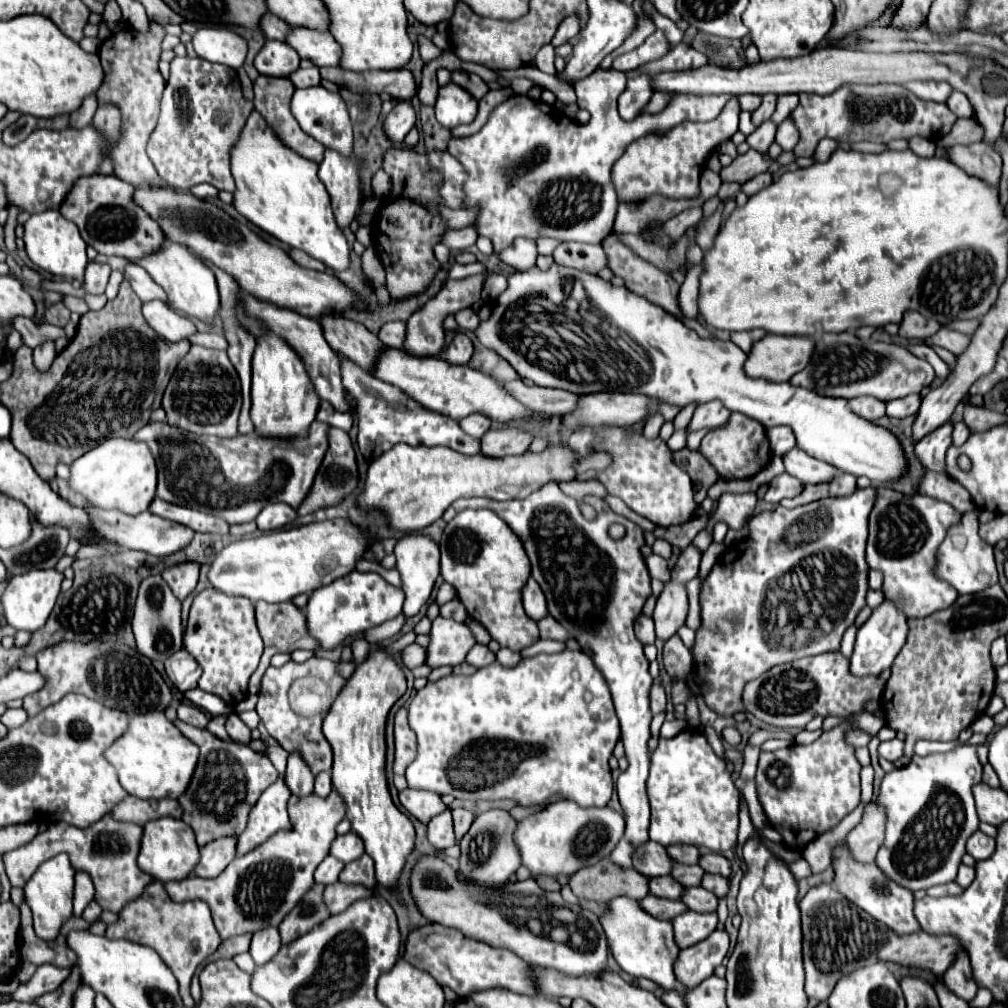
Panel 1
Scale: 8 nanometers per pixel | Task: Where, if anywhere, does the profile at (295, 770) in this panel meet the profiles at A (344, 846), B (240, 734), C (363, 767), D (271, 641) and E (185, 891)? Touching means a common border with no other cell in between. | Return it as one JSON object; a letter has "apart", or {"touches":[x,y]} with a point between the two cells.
{"A":"apart","B":"apart","C":"apart","D":"apart","E":{"touches":[302,797]}}

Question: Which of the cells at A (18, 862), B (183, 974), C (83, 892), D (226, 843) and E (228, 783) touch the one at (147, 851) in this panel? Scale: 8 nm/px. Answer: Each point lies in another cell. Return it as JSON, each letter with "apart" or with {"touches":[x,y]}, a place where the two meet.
{"A":{"touches":[138,855]},"B":{"touches":[159,880]},"C":"apart","D":{"touches":[198,861]},"E":{"touches":[192,830]}}

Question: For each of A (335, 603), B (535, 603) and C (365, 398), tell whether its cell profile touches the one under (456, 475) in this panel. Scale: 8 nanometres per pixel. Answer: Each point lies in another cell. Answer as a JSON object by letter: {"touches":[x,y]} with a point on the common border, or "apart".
{"A":"apart","B":"apart","C":{"touches":[426,446]}}

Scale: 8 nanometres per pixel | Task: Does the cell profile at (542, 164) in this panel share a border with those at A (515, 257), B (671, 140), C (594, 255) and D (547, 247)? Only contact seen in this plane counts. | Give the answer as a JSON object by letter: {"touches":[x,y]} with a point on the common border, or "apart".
{"A":{"touches":[513,240]},"B":{"touches":[660,135]},"C":{"touches":[582,242]},"D":{"touches":[551,237]}}

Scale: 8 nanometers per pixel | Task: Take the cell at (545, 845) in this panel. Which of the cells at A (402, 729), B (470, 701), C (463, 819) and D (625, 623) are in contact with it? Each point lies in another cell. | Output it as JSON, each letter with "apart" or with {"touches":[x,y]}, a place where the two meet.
{"A":"apart","B":{"touches":[582,805]},"C":"apart","D":{"touches":[622,835]}}

